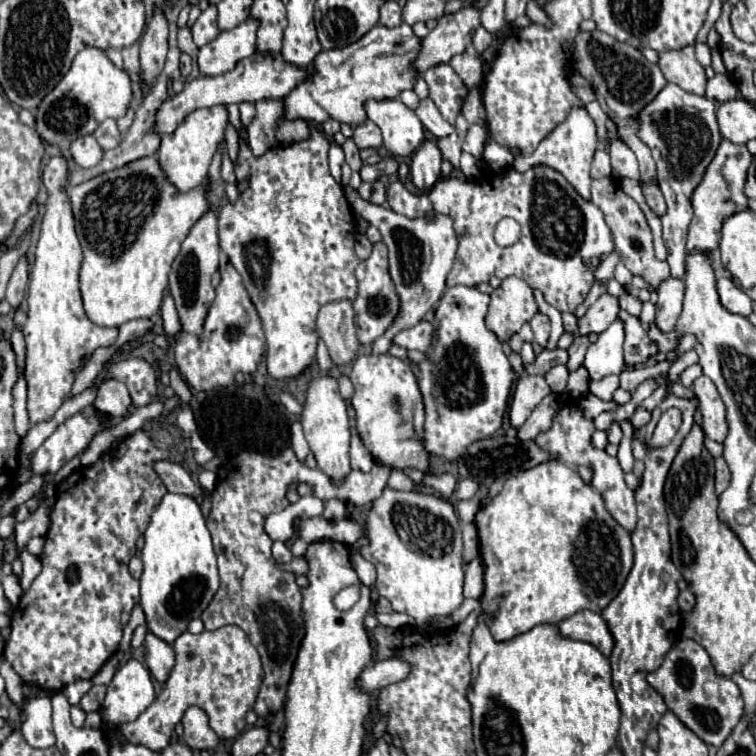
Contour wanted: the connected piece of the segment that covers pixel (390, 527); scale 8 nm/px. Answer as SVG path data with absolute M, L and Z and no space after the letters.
M385 488L383 494L373 500L373 506L367 514L367 522L333 522L327 518L307 518L307 522L299 524L299 536L313 544L313 542L341 542L353 546L361 536L369 540L367 546L361 546L361 556L377 568L377 582L375 590L379 596L385 596L391 602L395 612L409 614L415 618L417 626L427 626L433 616L449 616L455 612L463 602L463 540L461 540L461 526L453 506L439 496L425 494L425 492L397 492L393 488Z

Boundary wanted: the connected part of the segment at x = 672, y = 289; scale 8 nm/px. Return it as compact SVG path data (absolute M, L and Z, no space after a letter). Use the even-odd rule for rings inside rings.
M667 278L667 282L663 282L663 286L659 286L655 326L661 332L673 332L677 318L681 314L683 292L685 292L685 284L683 284L683 280L677 280L677 278Z

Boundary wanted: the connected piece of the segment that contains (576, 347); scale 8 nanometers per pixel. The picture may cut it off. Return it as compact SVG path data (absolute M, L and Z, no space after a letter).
M587 336L577 338L577 340L571 344L571 348L567 350L567 352L569 352L569 360L567 360L567 364L565 364L569 372L577 370L577 368L583 364L583 358L585 358L587 348L589 348L589 338L587 338Z

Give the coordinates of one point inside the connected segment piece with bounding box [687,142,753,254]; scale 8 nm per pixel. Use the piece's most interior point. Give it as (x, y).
(719, 195)

